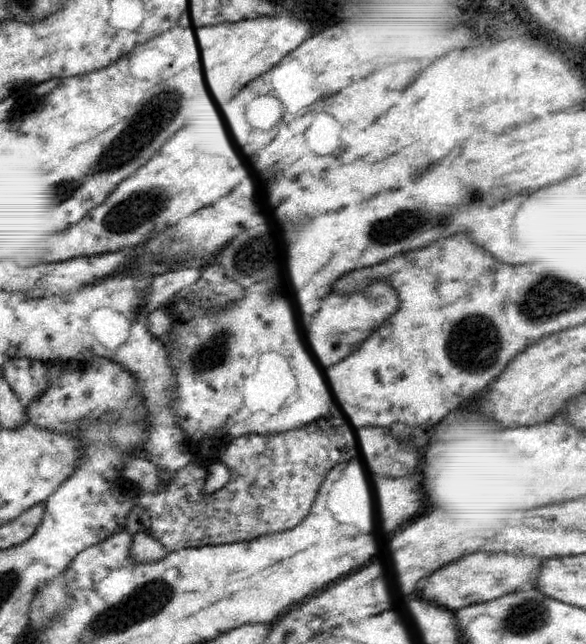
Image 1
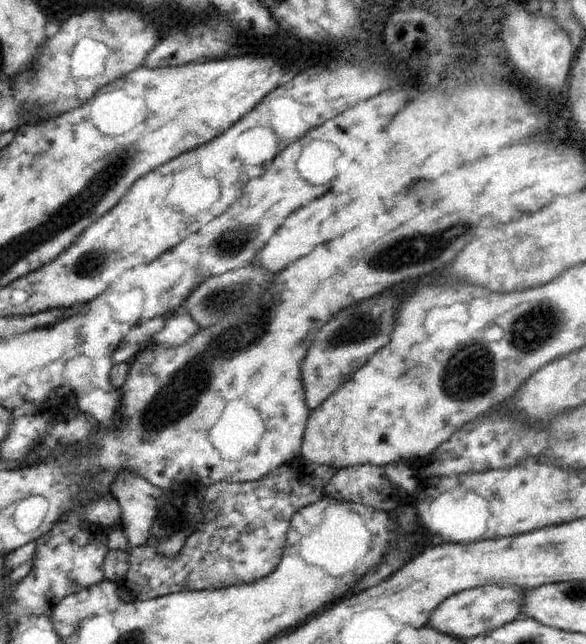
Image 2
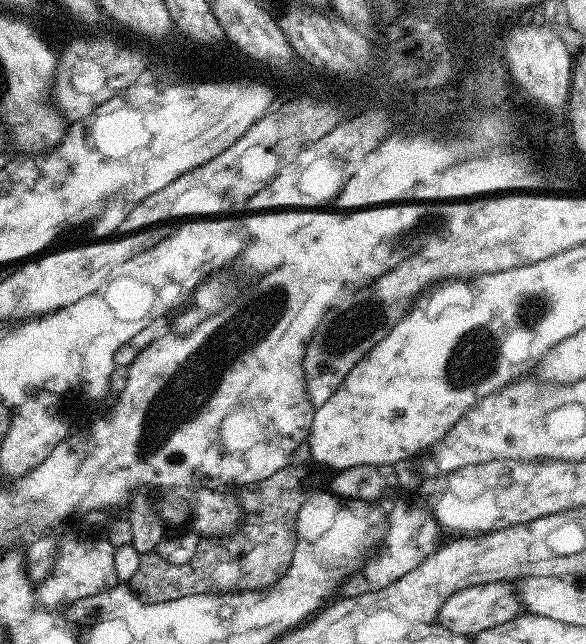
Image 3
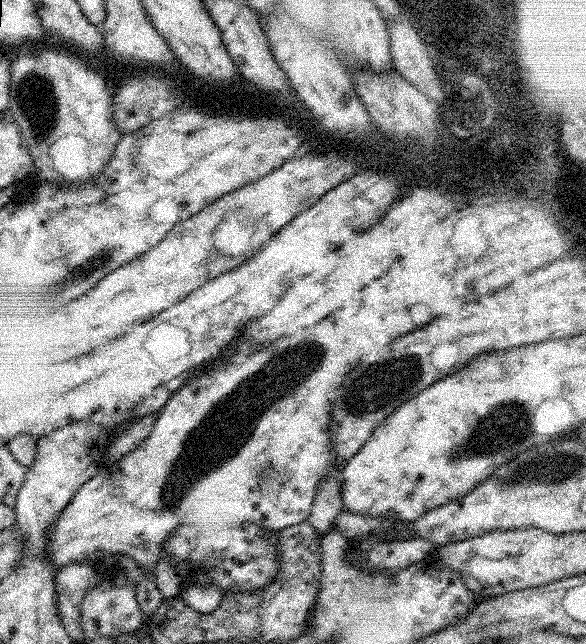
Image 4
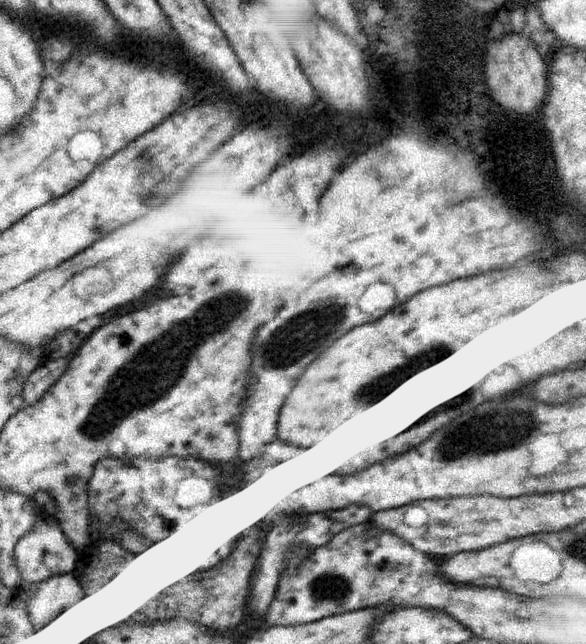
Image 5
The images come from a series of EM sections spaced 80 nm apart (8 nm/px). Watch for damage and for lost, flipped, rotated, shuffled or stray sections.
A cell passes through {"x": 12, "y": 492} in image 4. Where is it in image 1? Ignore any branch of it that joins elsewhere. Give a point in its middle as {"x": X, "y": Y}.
{"x": 11, "y": 413}

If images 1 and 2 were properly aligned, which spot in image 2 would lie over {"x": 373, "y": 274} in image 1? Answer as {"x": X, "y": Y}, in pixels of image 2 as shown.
{"x": 370, "y": 305}

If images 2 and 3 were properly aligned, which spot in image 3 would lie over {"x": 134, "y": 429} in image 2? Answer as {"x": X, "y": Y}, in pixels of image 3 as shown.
{"x": 143, "y": 429}

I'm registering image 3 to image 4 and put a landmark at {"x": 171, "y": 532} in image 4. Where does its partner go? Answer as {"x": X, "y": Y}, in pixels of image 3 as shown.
{"x": 143, "y": 490}

